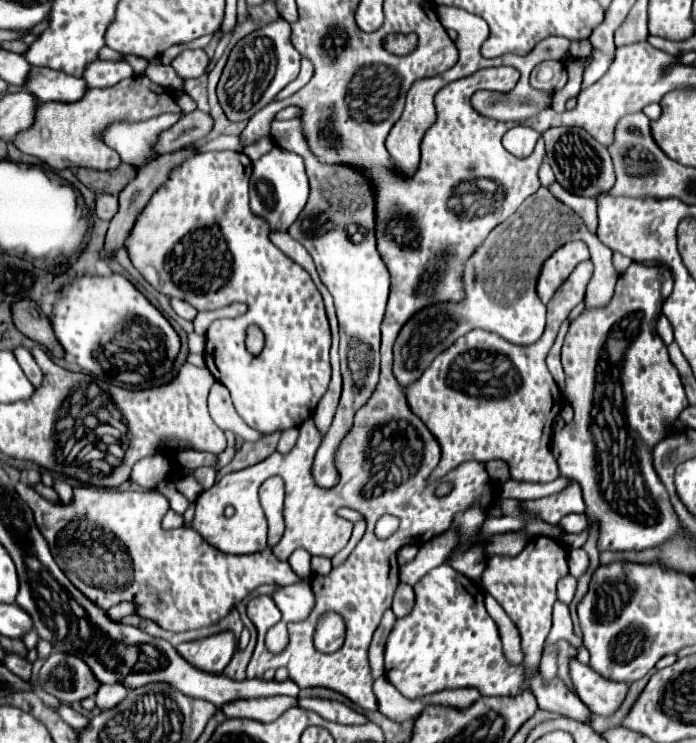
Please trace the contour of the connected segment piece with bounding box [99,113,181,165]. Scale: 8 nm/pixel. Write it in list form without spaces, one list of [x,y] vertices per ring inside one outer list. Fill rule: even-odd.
[[[165,113],[165,115],[157,115],[157,117],[151,117],[147,121],[139,121],[139,123],[123,123],[123,121],[119,121],[119,123],[113,123],[109,129],[103,129],[99,139],[105,145],[109,145],[111,149],[115,149],[121,155],[121,161],[125,161],[129,165],[143,165],[145,159],[151,153],[151,149],[147,145],[157,141],[157,135],[161,131],[165,131],[167,127],[171,127],[173,123],[177,123],[179,117],[181,117],[179,113]]]

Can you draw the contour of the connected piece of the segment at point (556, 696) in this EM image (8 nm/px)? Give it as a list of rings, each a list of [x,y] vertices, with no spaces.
[[[439,565],[437,569],[429,571],[417,585],[415,585],[415,607],[413,611],[397,619],[387,643],[385,643],[385,677],[395,685],[395,689],[405,695],[407,699],[417,699],[423,695],[431,695],[443,689],[459,689],[459,687],[475,687],[479,689],[481,695],[487,697],[515,697],[523,693],[525,689],[531,689],[531,693],[537,699],[539,709],[559,713],[563,717],[571,717],[577,721],[587,721],[589,709],[585,703],[579,701],[579,697],[559,679],[555,677],[553,681],[545,681],[541,673],[537,671],[531,679],[527,675],[527,669],[521,665],[511,665],[501,649],[501,639],[497,633],[497,625],[489,617],[483,605],[483,591],[475,581],[469,581],[467,577],[461,577],[453,567],[449,565]]]

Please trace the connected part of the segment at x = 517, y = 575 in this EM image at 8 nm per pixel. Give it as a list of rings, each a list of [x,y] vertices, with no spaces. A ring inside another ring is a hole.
[[[533,537],[525,551],[521,551],[517,557],[489,557],[487,569],[483,573],[483,587],[487,593],[491,593],[497,603],[505,609],[505,613],[511,617],[511,621],[517,625],[521,639],[523,639],[523,651],[525,659],[523,665],[533,673],[539,667],[541,647],[545,643],[545,637],[551,631],[551,611],[553,603],[557,599],[557,581],[569,573],[567,569],[567,551],[551,537]]]

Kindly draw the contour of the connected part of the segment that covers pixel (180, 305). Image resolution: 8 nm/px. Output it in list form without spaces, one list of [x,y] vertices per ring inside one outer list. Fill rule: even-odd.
[[[169,299],[169,303],[171,303],[173,311],[175,311],[179,317],[183,317],[183,319],[187,319],[187,321],[193,321],[193,319],[195,319],[197,311],[195,311],[189,303],[185,303],[185,301],[181,301],[181,299]]]

